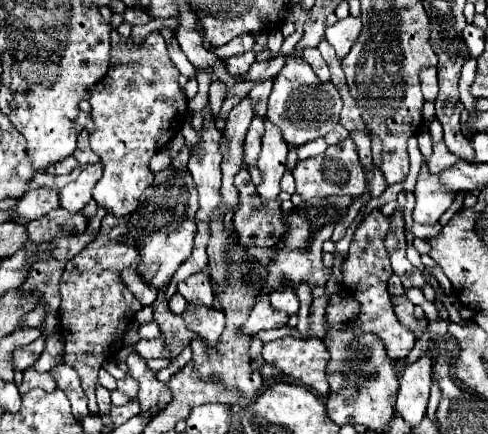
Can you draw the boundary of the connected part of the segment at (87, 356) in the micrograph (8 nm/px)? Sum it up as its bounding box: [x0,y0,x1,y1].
[60,215,142,415]

